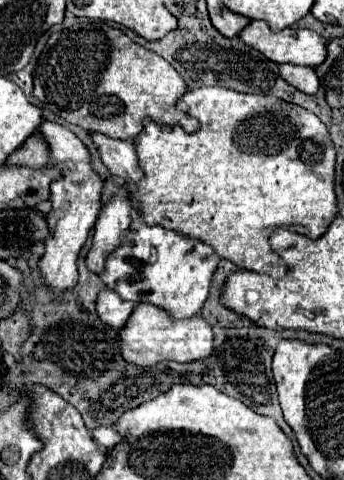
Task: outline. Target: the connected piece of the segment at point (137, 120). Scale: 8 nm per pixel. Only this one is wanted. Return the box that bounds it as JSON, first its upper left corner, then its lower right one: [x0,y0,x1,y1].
[33,22,199,138]

